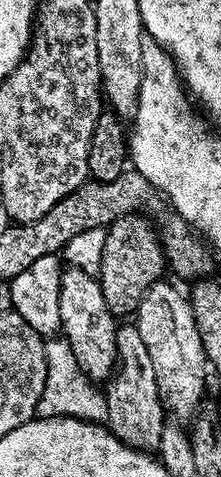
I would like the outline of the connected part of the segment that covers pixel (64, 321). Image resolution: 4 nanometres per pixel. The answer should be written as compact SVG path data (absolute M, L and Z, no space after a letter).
M65 266L60 277L58 309L60 331L74 349L78 365L82 365L84 372L94 381L107 380L115 372L118 362L116 354L118 319L106 305L106 297L102 297L99 278L77 267Z

